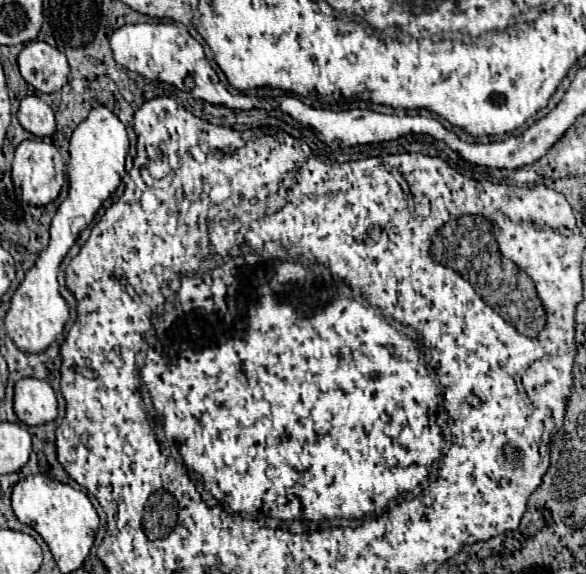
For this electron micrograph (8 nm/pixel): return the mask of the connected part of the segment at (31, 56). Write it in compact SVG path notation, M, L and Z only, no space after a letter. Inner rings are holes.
M31 41L17 57L23 79L41 93L55 93L69 81L67 57L43 41Z

